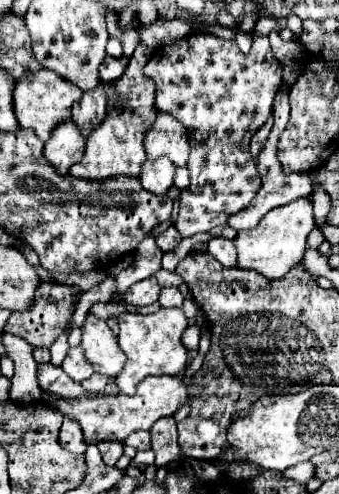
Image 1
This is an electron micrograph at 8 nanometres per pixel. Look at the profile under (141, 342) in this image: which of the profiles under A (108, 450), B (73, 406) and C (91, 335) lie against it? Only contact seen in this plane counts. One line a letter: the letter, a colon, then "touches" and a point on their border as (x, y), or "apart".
A: apart
B: touches (144, 379)
C: touches (123, 353)

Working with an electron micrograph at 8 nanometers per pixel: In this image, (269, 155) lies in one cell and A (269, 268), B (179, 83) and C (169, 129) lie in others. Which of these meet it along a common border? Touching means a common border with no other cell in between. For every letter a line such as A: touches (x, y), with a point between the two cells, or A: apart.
A: touches (270, 210)
B: touches (255, 194)
C: apart

